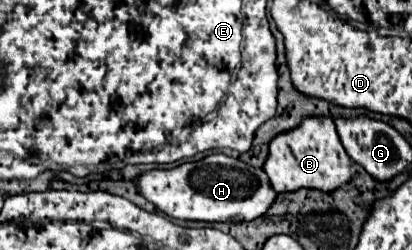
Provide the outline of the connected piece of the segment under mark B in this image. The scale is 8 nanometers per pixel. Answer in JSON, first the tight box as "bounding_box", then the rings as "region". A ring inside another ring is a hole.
{"bounding_box":[262,115,350,193],"region":[[[308,115],[304,117],[294,129],[290,131],[282,131],[276,137],[270,139],[268,143],[268,159],[262,165],[264,173],[270,179],[270,185],[274,191],[282,193],[282,191],[296,191],[300,187],[312,187],[312,189],[322,189],[322,191],[332,191],[336,187],[340,187],[342,183],[346,183],[350,179],[350,157],[344,151],[334,121],[330,117],[318,117],[318,115]]]}

